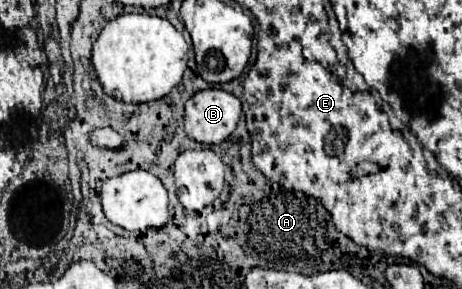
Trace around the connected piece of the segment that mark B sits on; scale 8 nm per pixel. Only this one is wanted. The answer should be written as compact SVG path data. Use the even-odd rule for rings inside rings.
M204 89L186 101L186 133L198 143L216 145L230 137L242 115L240 99L224 89Z

